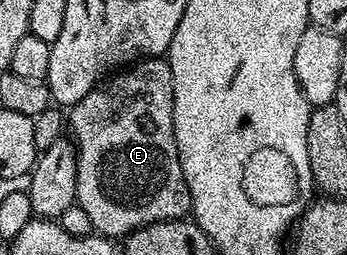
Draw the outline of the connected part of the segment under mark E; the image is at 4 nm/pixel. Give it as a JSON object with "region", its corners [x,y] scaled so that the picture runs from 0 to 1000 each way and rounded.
{"region":[[[473,227],[412,231],[317,290],[219,404],[193,451],[222,584],[219,808],[262,851],[282,922],[357,929],[406,890],[496,859],[533,859],[550,827],[550,757],[516,647],[516,584],[499,486],[499,306]]]}

